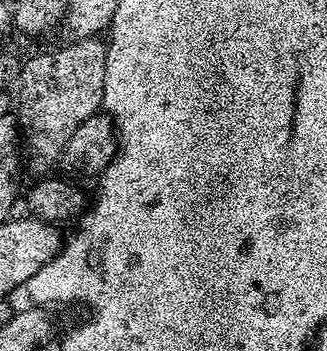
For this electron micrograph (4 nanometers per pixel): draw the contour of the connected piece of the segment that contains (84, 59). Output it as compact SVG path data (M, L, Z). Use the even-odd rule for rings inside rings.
M98 38L70 42L67 48L42 52L22 68L16 96L16 123L21 139L26 140L30 168L35 177L42 178L53 164L62 159L62 152L82 122L102 108L106 44Z

